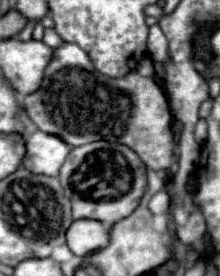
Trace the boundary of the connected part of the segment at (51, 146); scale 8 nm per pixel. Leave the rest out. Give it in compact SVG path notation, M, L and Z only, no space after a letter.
M36 131L26 139L26 155L22 159L22 167L30 173L54 177L62 167L66 153L70 153L70 145L58 141L58 137L50 137L50 133Z

